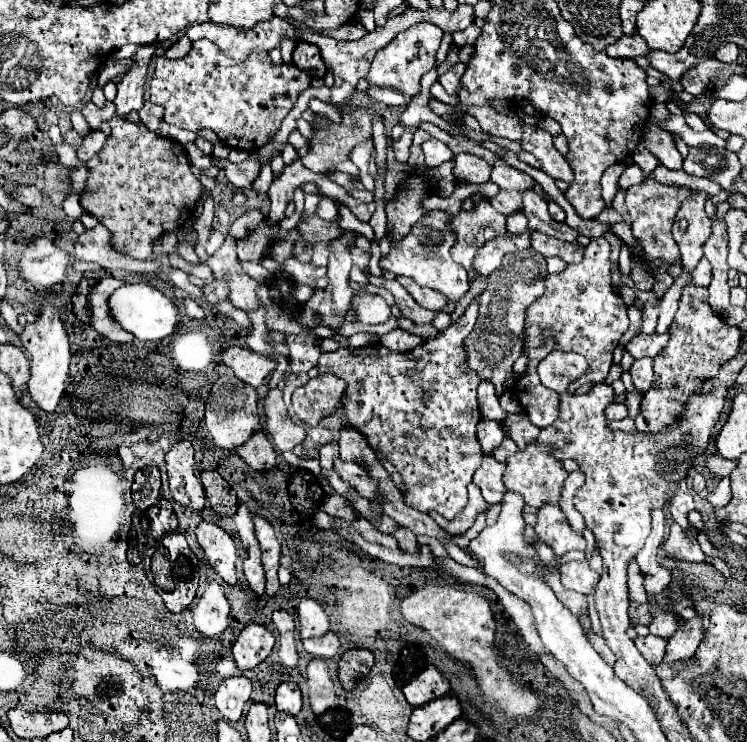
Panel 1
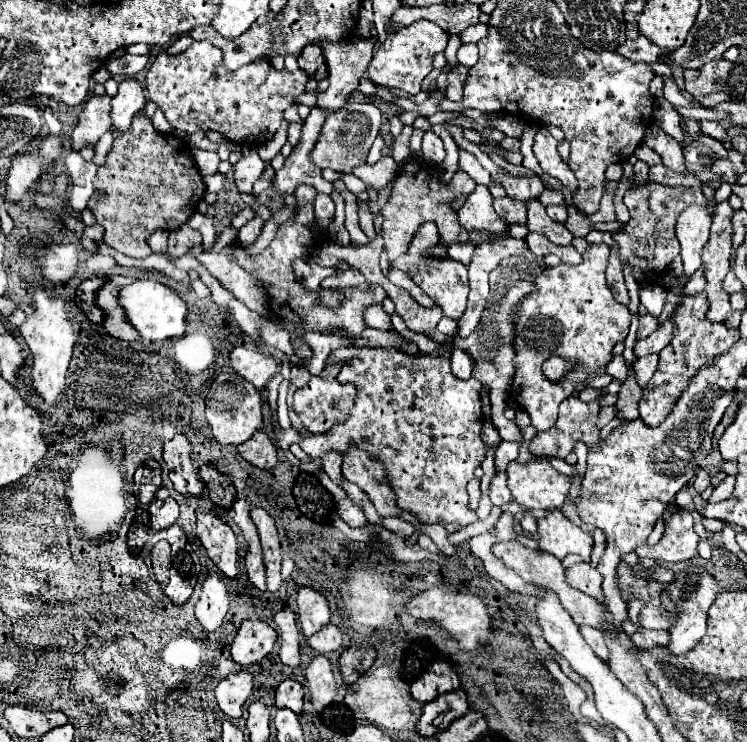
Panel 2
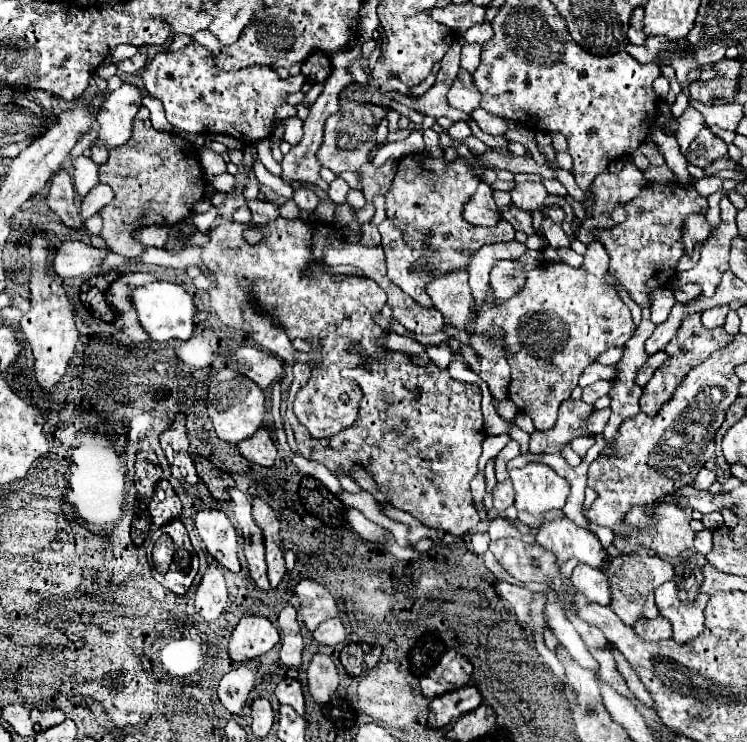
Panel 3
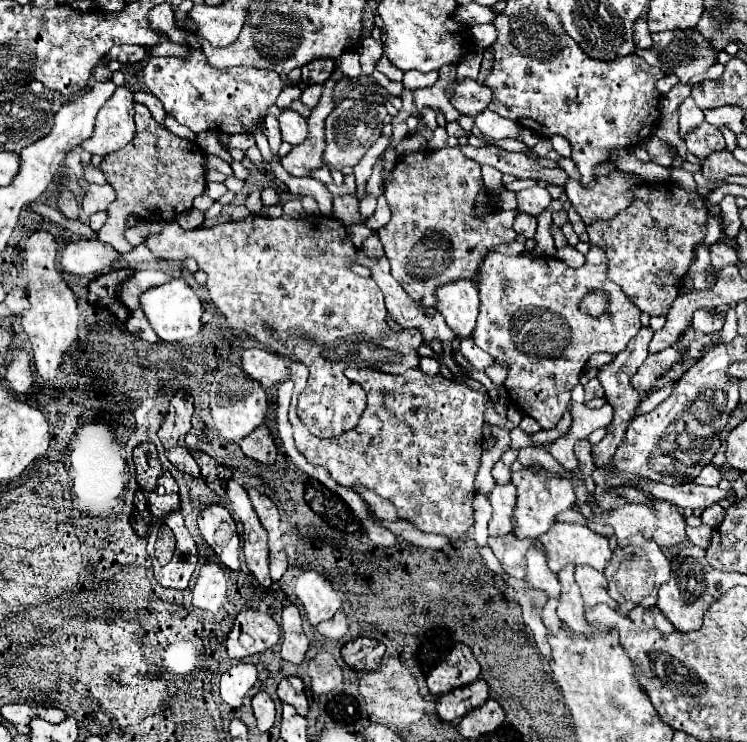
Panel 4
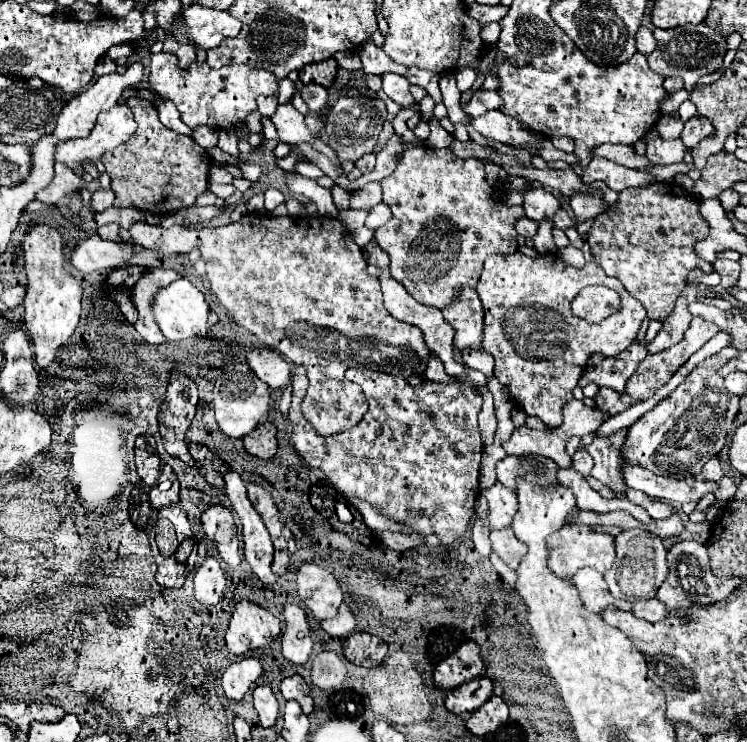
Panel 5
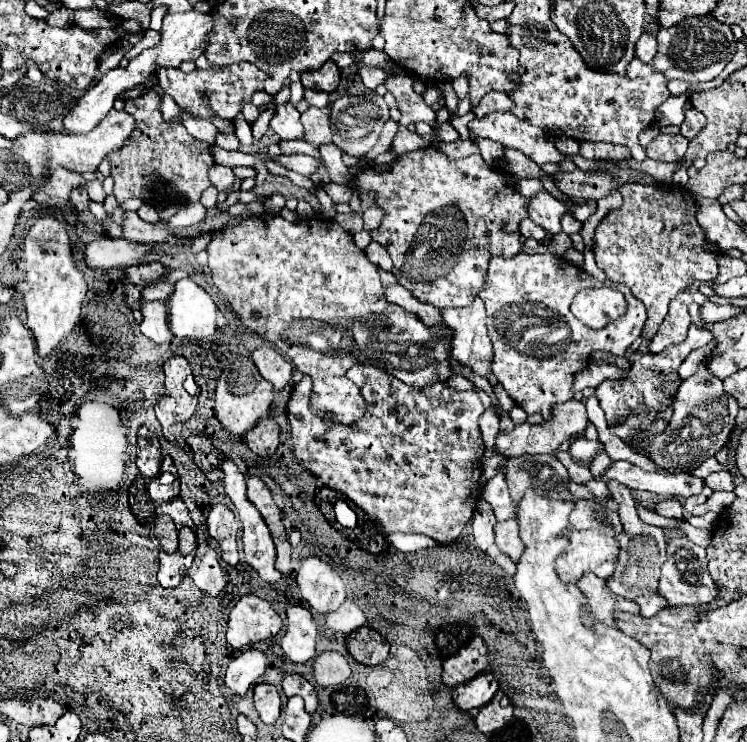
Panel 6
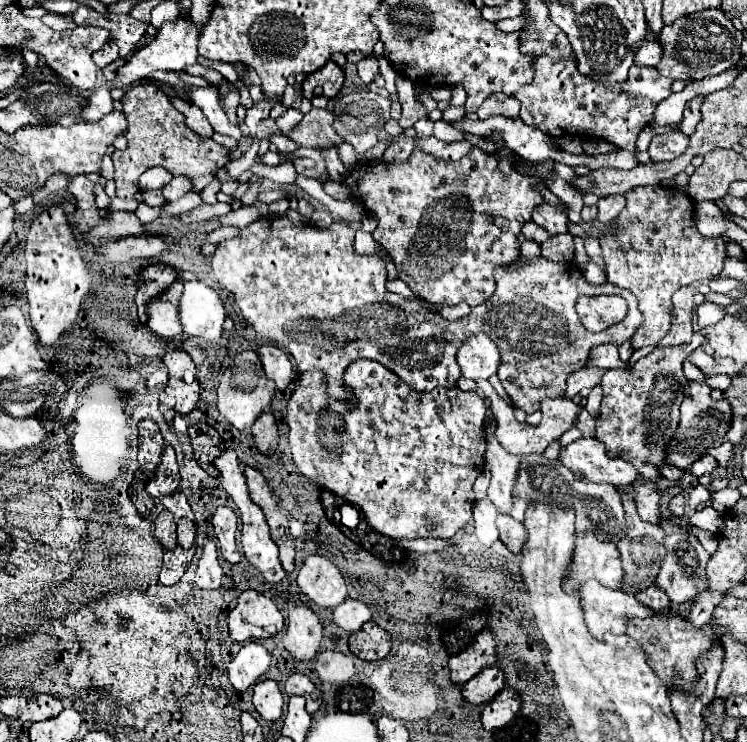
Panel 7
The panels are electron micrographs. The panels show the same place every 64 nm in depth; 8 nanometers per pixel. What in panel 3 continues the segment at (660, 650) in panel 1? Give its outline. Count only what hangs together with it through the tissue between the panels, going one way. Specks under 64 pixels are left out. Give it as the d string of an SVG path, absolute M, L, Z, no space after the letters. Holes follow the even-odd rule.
M658 616L656 620L638 620L634 628L636 628L636 634L648 642L672 638L672 626L662 616Z

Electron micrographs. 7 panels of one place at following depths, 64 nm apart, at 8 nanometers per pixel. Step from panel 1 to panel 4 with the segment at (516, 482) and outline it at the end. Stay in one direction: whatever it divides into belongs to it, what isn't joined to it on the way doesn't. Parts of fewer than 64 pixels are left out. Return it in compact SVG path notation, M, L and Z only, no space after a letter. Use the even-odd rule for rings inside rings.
M522 468L518 472L512 472L512 484L518 490L516 512L514 512L514 516L516 516L514 534L518 538L538 538L552 526L552 522L556 522L556 514L562 510L568 510L576 500L576 492L570 484L570 480L562 478L560 474L548 472L548 470L532 472L530 468Z

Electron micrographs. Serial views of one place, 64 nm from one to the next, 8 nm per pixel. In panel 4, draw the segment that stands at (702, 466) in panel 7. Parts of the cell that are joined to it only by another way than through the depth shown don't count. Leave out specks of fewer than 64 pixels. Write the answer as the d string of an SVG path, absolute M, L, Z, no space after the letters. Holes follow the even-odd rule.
M712 464L704 466L702 472L696 476L696 484L700 484L700 486L718 486L720 480L722 480L720 470L716 466L712 466Z

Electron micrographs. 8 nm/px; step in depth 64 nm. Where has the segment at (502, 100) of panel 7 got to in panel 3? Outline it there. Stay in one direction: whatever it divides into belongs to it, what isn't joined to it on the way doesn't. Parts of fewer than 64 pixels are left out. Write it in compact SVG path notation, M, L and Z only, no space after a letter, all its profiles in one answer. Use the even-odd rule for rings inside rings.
M458 70L452 88L448 90L448 104L452 108L464 110L464 112L472 112L478 108L480 102L480 92L476 92L476 88L472 88L472 74L466 70Z

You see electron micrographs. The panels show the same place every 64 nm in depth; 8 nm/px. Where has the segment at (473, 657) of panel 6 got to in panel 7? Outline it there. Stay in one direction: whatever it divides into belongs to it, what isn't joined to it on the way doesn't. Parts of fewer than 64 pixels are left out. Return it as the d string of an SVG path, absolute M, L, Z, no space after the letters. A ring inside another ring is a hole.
M482 630L468 648L464 648L460 654L450 656L450 680L454 684L464 684L474 678L482 668L488 668L494 662L494 638L488 630Z

